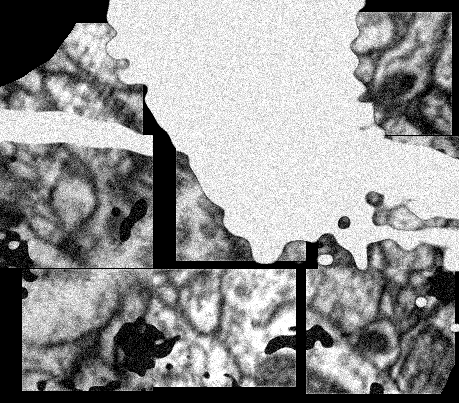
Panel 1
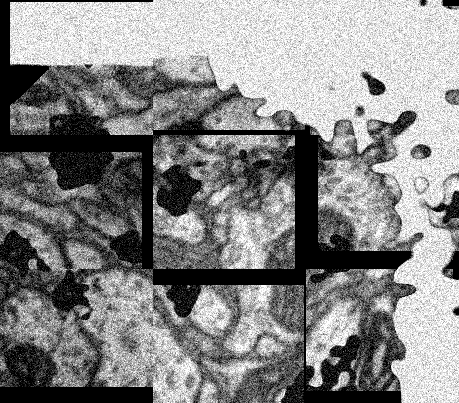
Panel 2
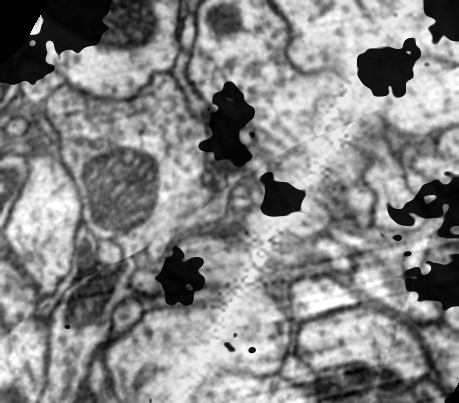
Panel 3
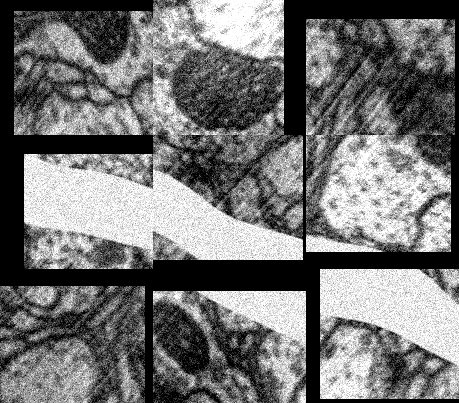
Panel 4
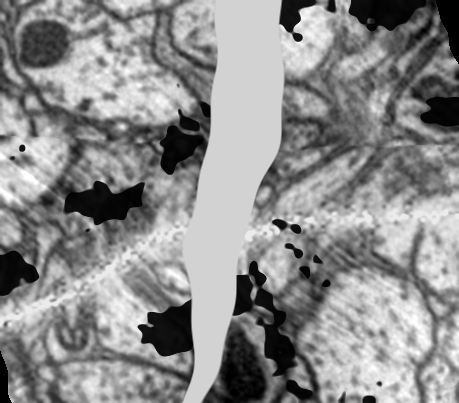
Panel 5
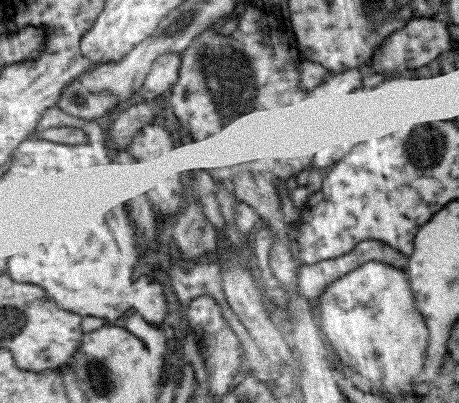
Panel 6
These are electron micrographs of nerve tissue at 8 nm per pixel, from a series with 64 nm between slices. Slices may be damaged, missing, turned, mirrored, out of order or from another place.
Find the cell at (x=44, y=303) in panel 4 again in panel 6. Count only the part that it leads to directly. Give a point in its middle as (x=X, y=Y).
(x=453, y=251)

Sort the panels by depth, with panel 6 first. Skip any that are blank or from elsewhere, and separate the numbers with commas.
6, 5, 2, 3, 1, 4

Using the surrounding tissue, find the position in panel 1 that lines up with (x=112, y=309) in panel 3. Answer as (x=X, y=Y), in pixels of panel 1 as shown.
(x=373, y=74)

